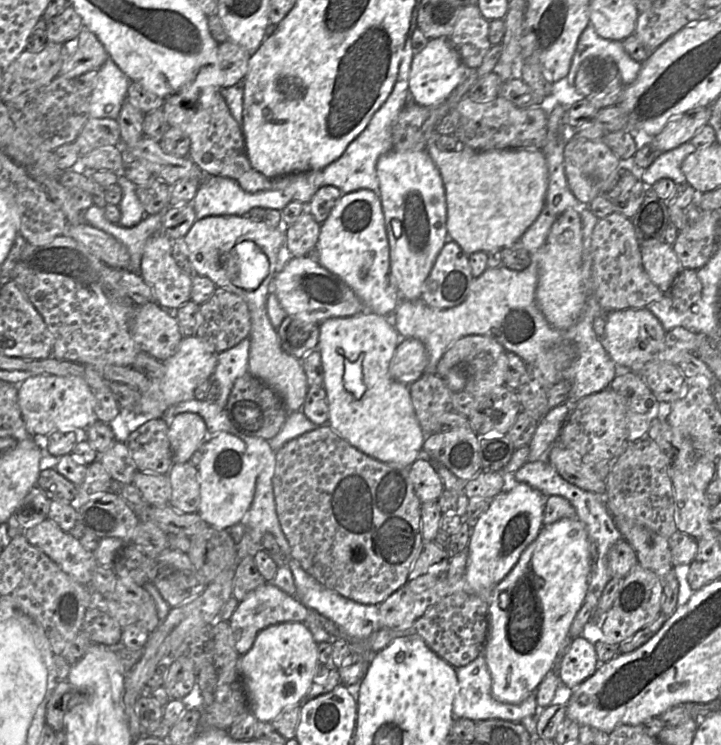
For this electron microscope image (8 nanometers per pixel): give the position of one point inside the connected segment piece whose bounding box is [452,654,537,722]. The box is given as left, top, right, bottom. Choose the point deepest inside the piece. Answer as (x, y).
(473, 700)

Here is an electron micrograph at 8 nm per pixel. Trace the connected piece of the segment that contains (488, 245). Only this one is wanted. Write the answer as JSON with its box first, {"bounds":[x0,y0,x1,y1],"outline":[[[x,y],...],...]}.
{"bounds":[426,132,548,255],"outline":[[[434,132],[430,136],[426,145],[426,151],[429,154],[432,161],[434,162],[434,164],[436,165],[436,167],[438,168],[443,181],[447,207],[446,227],[448,237],[452,241],[456,242],[466,255],[470,255],[474,252],[479,251],[487,253],[491,251],[502,250],[503,248],[510,247],[515,242],[519,241],[523,233],[538,217],[545,203],[545,197],[548,187],[548,167],[546,158],[542,150],[537,148],[474,150],[472,148],[464,146],[462,142],[457,141],[457,149],[452,151],[443,151],[437,147],[436,140],[439,135],[441,134]]]}

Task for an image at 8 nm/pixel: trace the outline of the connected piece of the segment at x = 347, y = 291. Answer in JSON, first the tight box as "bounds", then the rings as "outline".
{"bounds":[272,256,367,324],"outline":[[[290,256],[273,280],[272,292],[287,315],[307,323],[320,324],[329,318],[351,317],[367,311],[361,299],[342,279],[307,256]]]}

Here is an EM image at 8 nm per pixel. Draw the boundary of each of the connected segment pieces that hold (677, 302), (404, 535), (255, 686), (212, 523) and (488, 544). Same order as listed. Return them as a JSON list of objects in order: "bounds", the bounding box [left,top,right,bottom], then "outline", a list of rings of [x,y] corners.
[{"bounds":[669,269,702,312],"outline":[[[682,269],[669,290],[674,307],[685,312],[696,303],[702,292],[702,284],[697,277],[697,270]]]},{"bounds":[272,425,423,605],"outline":[[[323,425],[289,441],[276,453],[272,486],[277,517],[290,546],[290,557],[296,560],[301,568],[320,584],[347,599],[365,605],[379,605],[399,588],[407,584],[409,573],[423,544],[421,527],[422,503],[415,494],[409,467],[390,465],[375,460],[351,446],[329,425]]]},{"bounds":[239,622,319,721],"outline":[[[302,622],[278,623],[258,633],[252,648],[239,659],[239,675],[248,708],[258,721],[274,721],[286,708],[297,705],[307,696],[319,661],[317,646],[309,628]]]},{"bounds":[196,432,258,530],"outline":[[[226,432],[209,435],[204,446],[204,454],[196,467],[199,476],[200,505],[198,515],[211,528],[216,530],[227,530],[245,520],[254,499],[256,479],[258,475],[258,460],[255,455],[238,437]]]},{"bounds":[464,483,546,596],"outline":[[[525,483],[509,492],[496,495],[472,527],[467,547],[468,559],[464,578],[479,595],[490,596],[493,589],[509,574],[522,552],[537,538],[543,524],[546,497]]]}]

